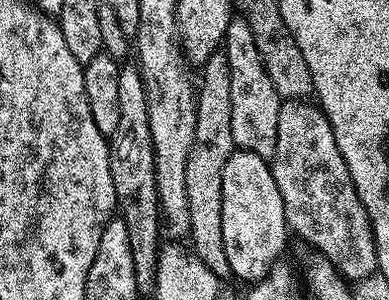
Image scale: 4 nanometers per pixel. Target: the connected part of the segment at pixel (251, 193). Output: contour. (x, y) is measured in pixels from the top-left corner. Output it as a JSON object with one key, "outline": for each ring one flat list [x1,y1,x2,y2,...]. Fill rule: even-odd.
{"outline":[[233,151,231,158,227,158,227,166,223,166,223,247,227,250,230,273,241,280,249,280,248,282,261,280,282,259,285,232,287,233,287,225,283,198,279,198,279,186,275,186,270,161,259,154]]}

